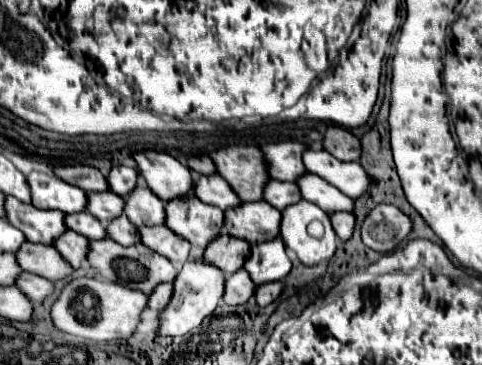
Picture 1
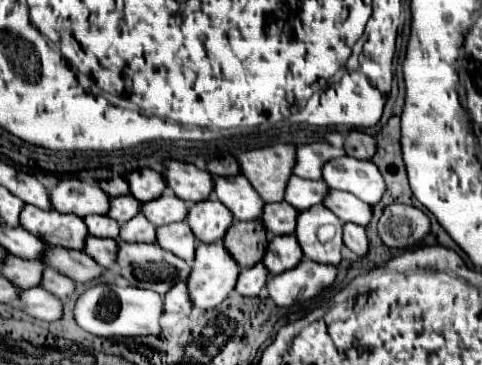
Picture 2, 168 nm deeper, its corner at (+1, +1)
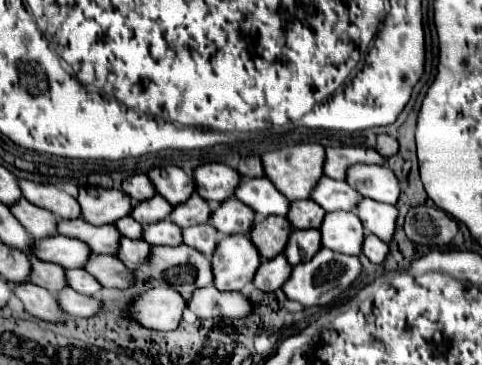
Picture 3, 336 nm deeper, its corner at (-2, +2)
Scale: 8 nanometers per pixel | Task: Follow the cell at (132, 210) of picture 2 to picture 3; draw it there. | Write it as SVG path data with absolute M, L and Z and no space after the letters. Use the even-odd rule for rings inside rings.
M151 197L147 201L141 201L141 203L135 203L133 211L131 211L131 217L143 225L151 225L151 223L157 223L157 221L163 221L171 215L171 209L173 205L165 199L165 197Z

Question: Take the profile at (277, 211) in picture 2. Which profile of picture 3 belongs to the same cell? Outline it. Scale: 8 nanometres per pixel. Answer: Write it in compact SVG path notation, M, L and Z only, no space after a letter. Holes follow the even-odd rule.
M311 199L293 201L291 211L287 215L291 225L297 229L317 229L323 223L323 217L325 217L325 209L321 205L315 205L315 201Z

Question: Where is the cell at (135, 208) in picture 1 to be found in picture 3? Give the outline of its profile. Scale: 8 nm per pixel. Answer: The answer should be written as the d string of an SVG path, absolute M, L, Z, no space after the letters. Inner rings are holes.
M193 193L193 197L189 201L185 201L183 205L177 205L171 213L171 221L177 223L179 227L191 227L191 225L203 225L211 219L211 203L205 201L203 197L199 197L199 193Z

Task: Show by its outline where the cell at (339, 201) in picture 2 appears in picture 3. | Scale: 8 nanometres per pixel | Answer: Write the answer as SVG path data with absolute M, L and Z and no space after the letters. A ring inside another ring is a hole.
M363 199L357 205L357 215L369 233L377 235L385 243L393 241L395 227L397 227L397 215L399 215L395 205L379 203L373 199Z

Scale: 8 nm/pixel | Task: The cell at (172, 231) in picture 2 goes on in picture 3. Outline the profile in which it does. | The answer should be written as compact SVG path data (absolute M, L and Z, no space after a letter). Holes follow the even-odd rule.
M211 223L187 227L183 229L183 243L201 251L205 257L211 259L217 245L217 229Z

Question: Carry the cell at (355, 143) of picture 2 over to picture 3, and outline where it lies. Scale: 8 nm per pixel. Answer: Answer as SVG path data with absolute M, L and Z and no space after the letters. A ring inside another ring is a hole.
M379 135L375 151L379 151L383 157L391 157L391 155L395 155L399 151L399 141L395 137L391 137L391 135Z

